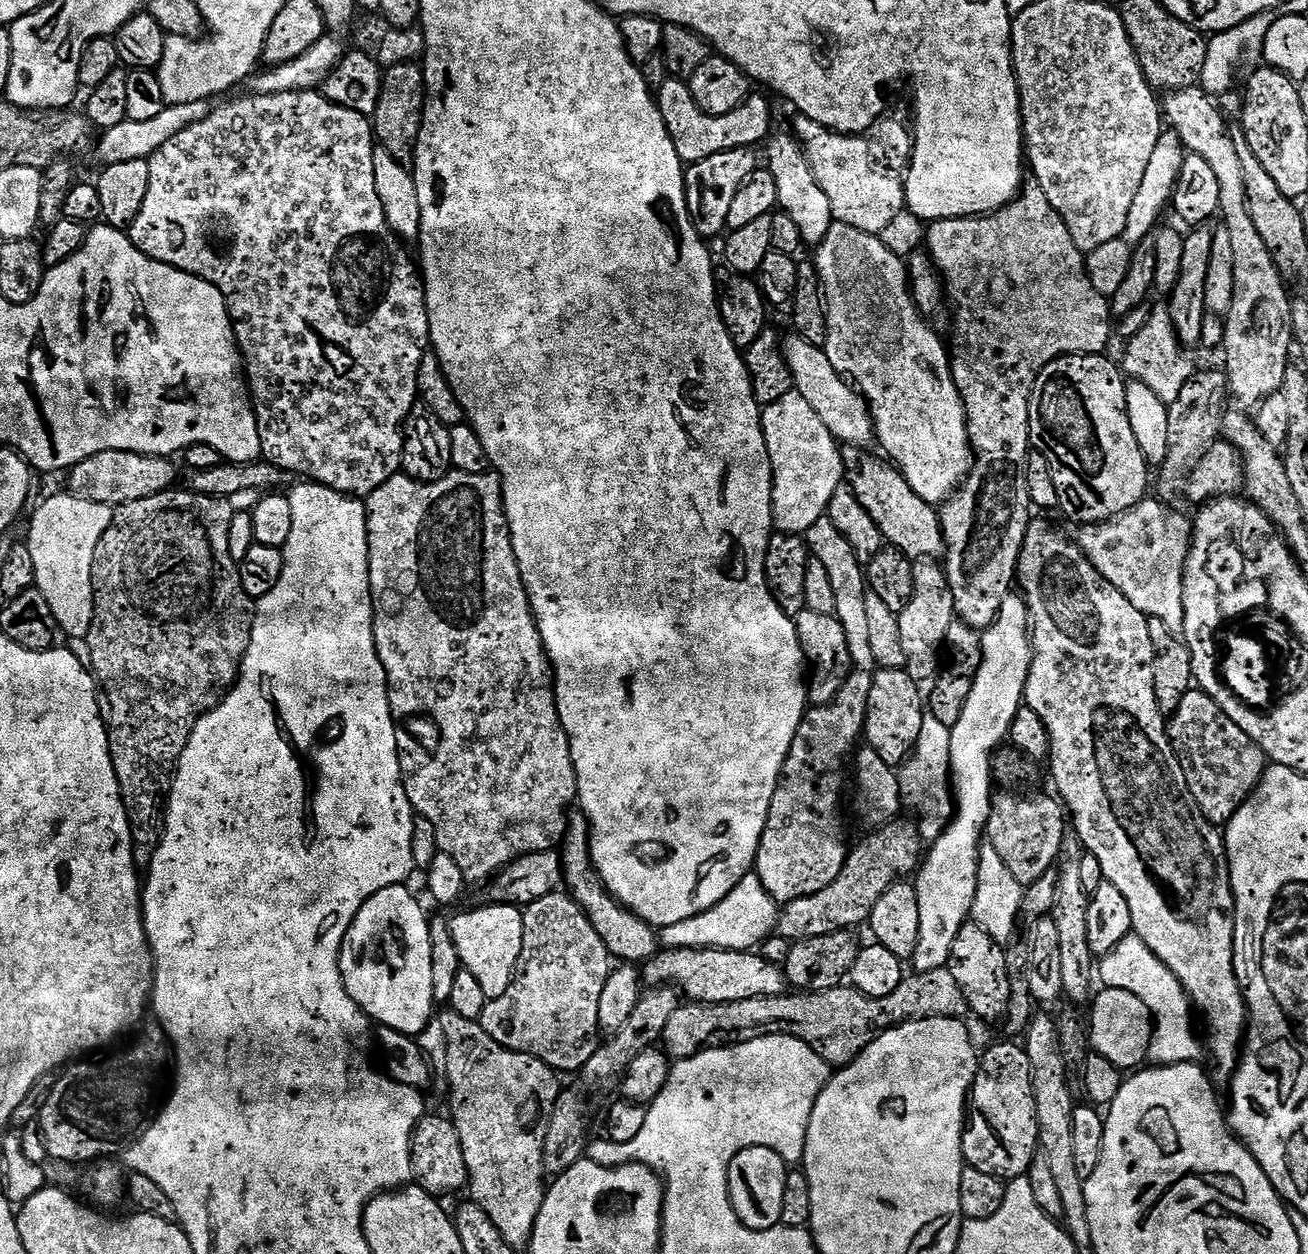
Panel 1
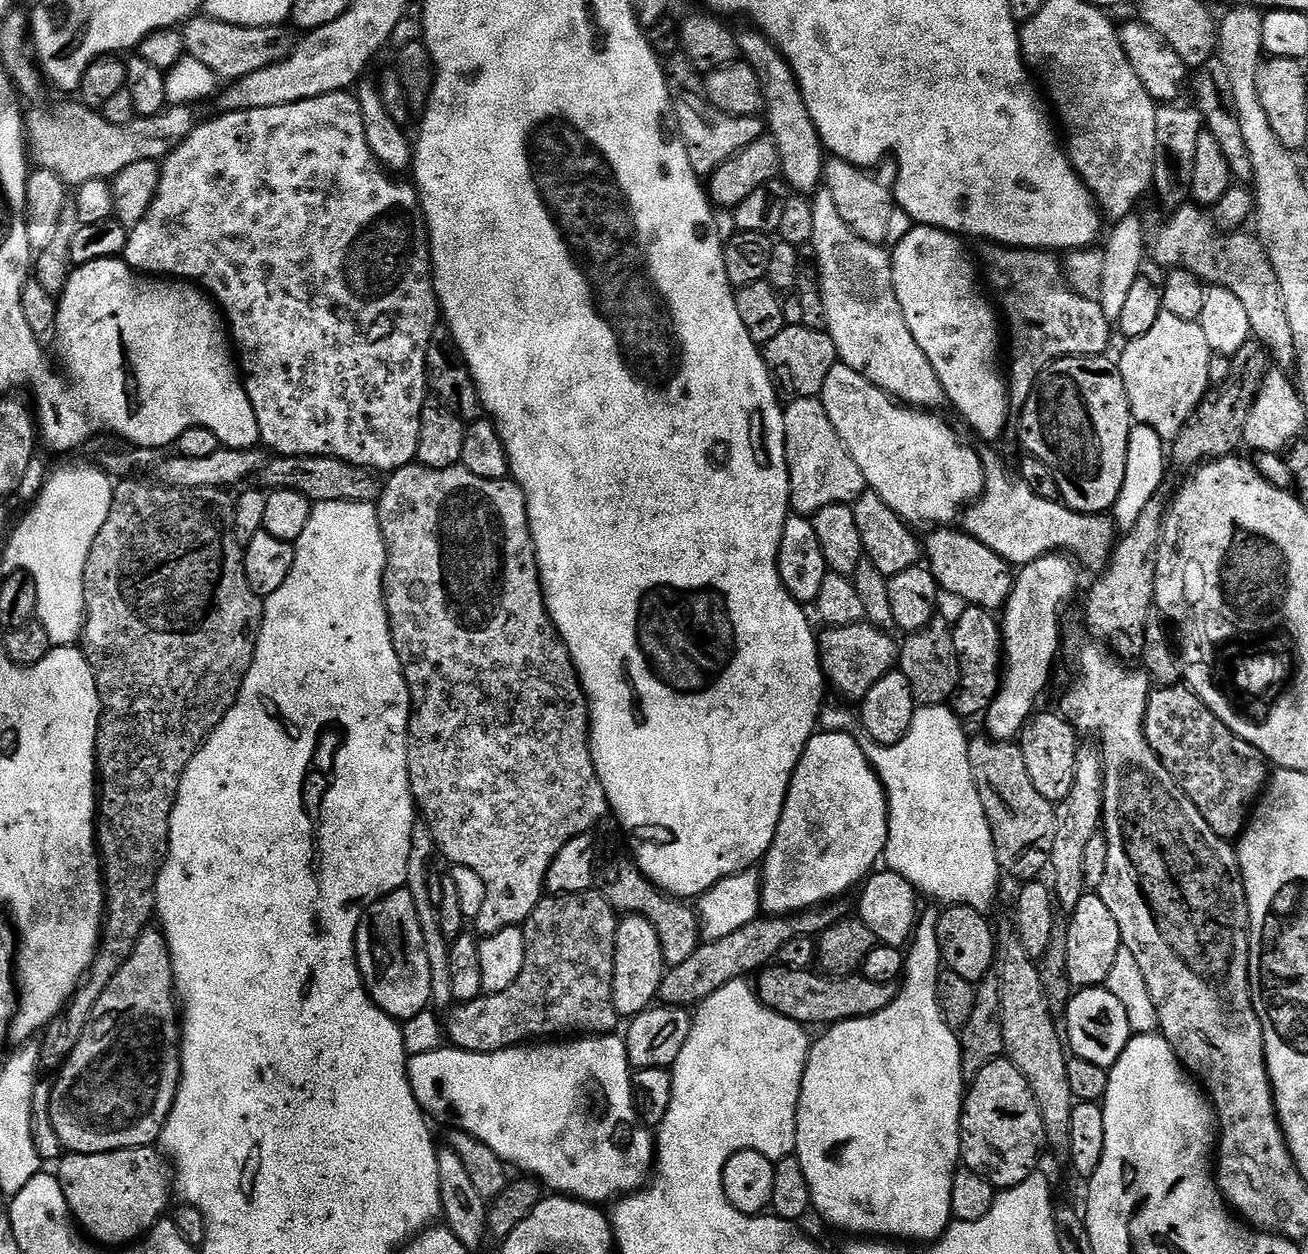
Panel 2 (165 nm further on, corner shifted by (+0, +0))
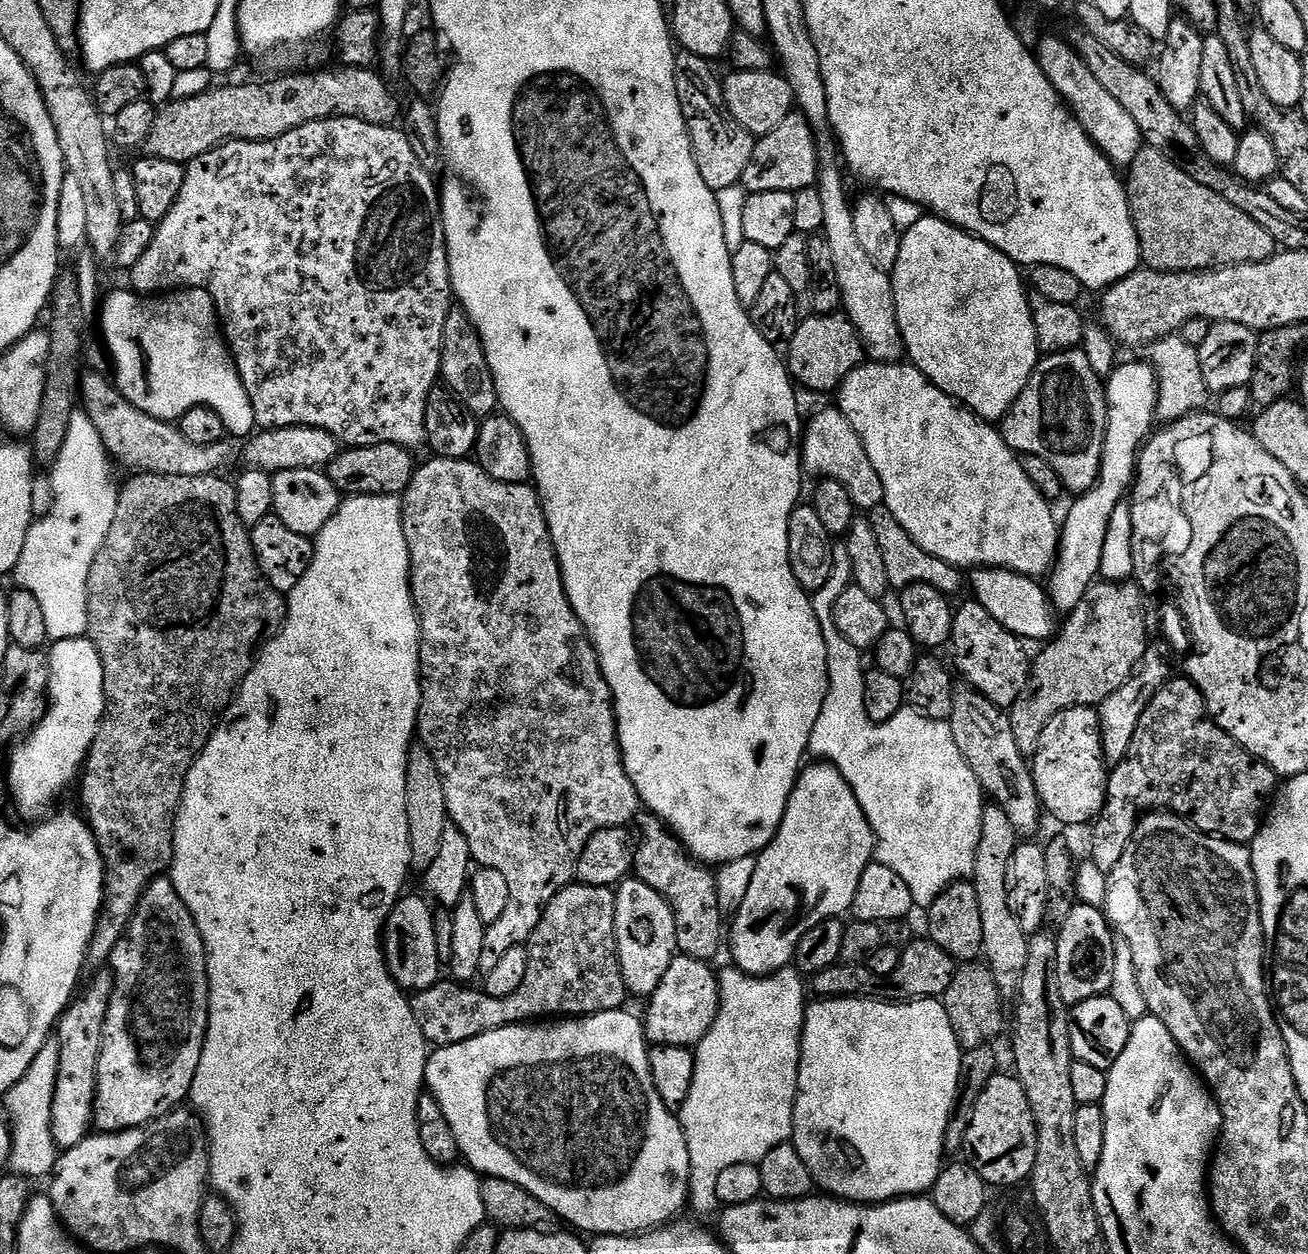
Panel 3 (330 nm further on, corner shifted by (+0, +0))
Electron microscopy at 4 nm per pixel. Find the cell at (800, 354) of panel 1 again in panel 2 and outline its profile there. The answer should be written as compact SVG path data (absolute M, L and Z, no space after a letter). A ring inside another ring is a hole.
M839 362L832 367L830 374L826 374L818 399L850 458L858 462L858 470L862 470L865 485L876 492L878 498L882 498L882 502L886 502L886 506L890 506L890 510L894 510L909 525L951 525L951 520L956 515L956 519L961 515L960 503L963 500L971 501L983 494L984 461L981 453L967 448L960 441L959 434L942 417L936 416L940 414L935 411L893 400L881 388L862 378L858 370L850 370L850 366Z

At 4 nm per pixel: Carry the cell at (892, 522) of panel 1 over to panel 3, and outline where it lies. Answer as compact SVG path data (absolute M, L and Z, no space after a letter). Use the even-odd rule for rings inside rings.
M978 568L971 576L971 595L988 611L990 618L1002 622L1006 630L1010 630L1025 642L1047 642L1055 637L1058 631L1058 616L1052 607L1045 585L1039 579L1010 572L1005 568Z

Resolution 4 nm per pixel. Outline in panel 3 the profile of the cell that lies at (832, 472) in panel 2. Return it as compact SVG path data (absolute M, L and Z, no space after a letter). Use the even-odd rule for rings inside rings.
M821 407L819 411L811 417L812 421L805 423L802 428L802 464L805 469L808 468L816 475L816 478L833 480L842 486L846 486L846 490L850 494L850 498L856 503L857 509L871 510L881 507L884 503L884 491L882 490L882 478L878 478L878 470L874 470L874 466L870 466L870 458L866 454L866 450L862 446L862 438L858 438L858 434L854 430L854 426L850 426L850 422L841 414L839 407L832 408Z

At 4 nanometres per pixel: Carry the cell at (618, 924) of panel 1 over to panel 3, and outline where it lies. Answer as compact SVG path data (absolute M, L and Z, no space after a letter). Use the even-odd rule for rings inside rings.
M647 810L637 812L634 821L634 843L632 845L631 875L646 882L671 906L676 919L676 946L683 955L709 962L722 952L722 932L720 936L719 908L716 893L716 877L711 867L699 860L693 860L688 849L672 833L664 821Z

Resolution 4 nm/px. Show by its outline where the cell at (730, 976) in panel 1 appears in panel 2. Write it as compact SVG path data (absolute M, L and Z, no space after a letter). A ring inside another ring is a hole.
M769 966L759 973L754 987L756 997L770 1010L790 1018L796 1024L831 1026L843 1020L856 1020L878 1014L894 1002L898 988L895 983L870 982L863 974L826 976L816 970L803 972L779 966Z

